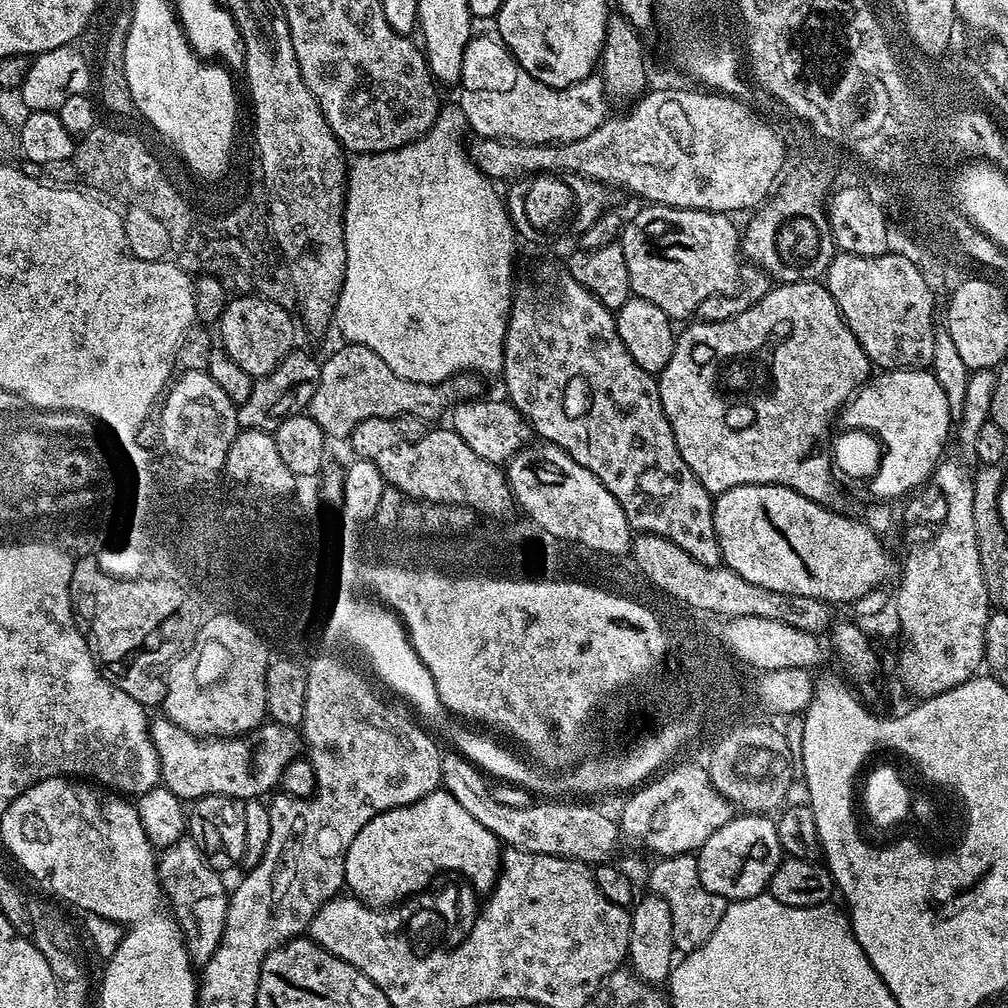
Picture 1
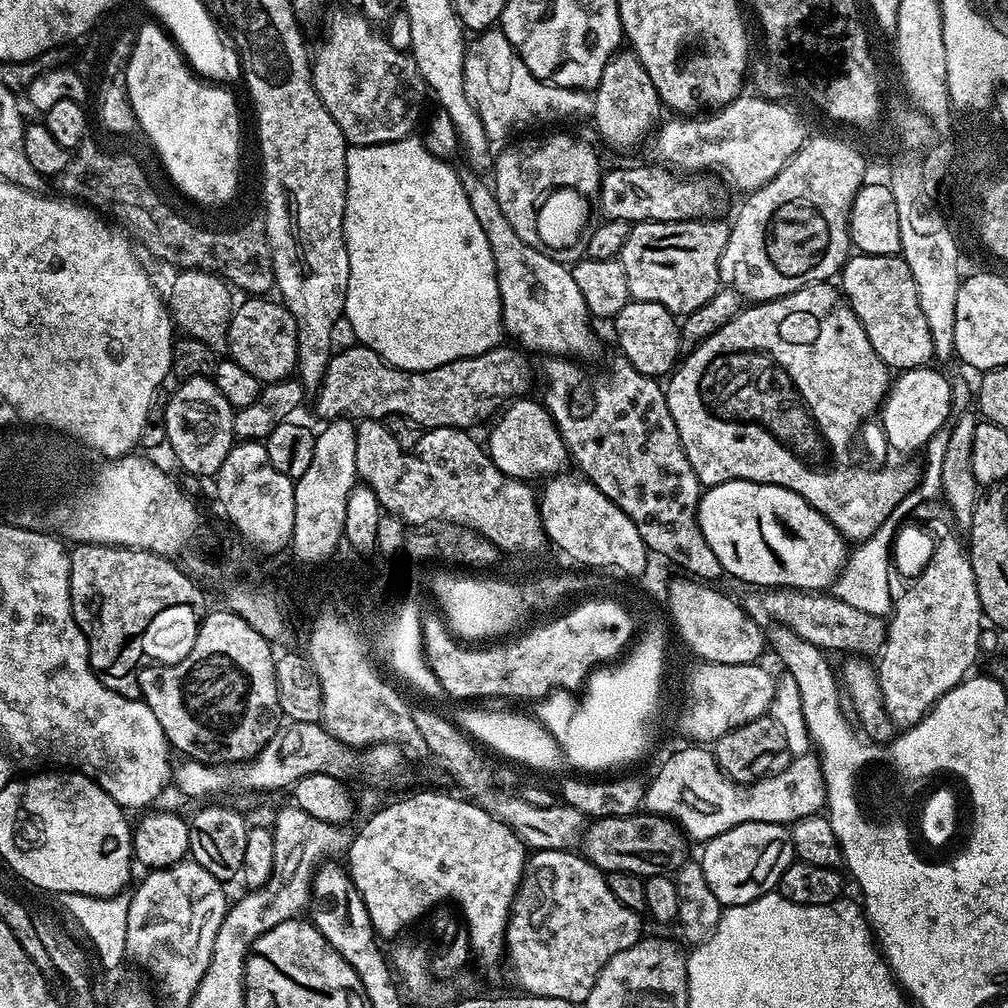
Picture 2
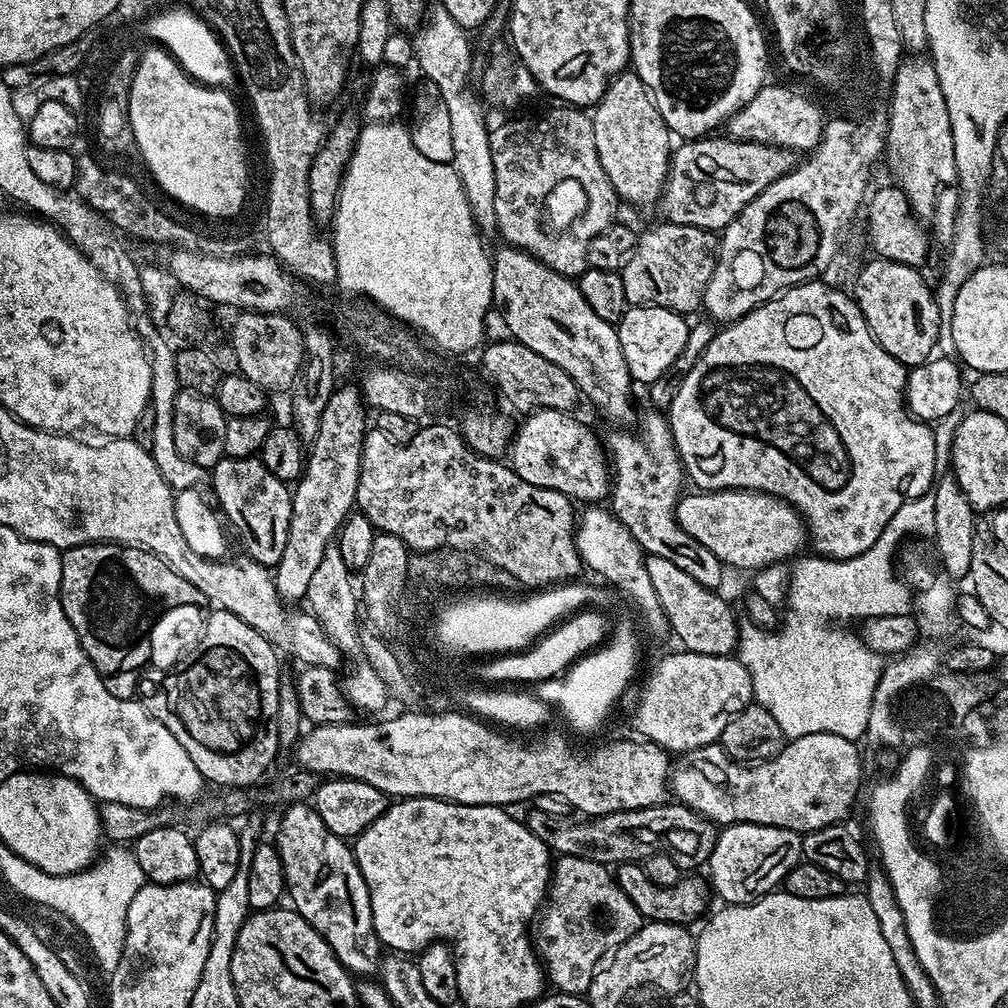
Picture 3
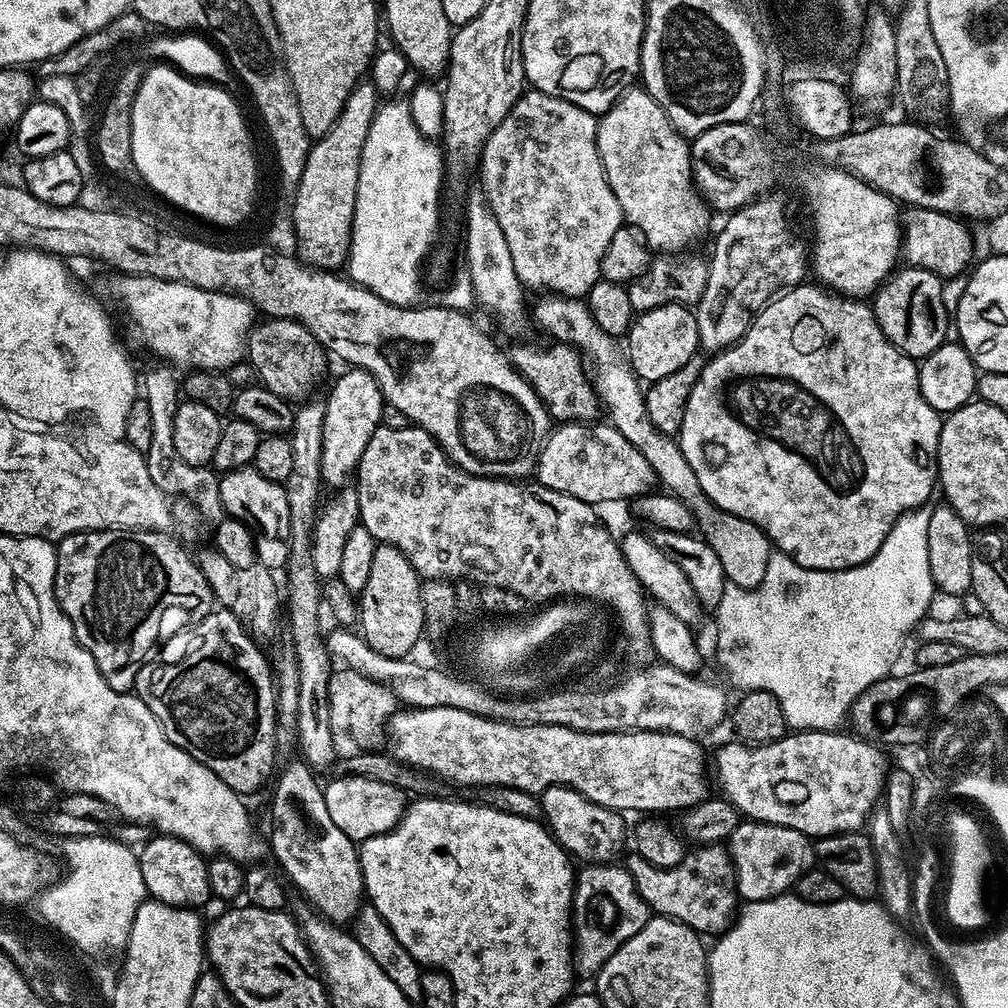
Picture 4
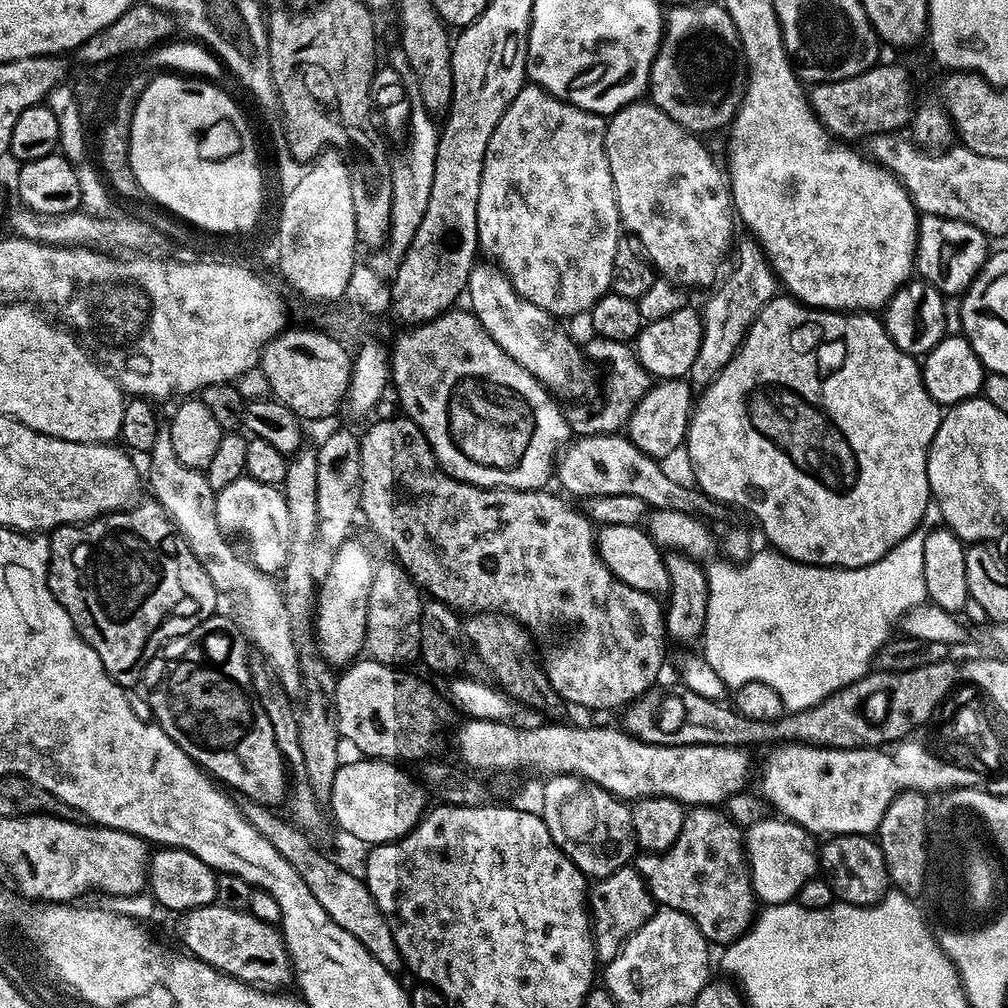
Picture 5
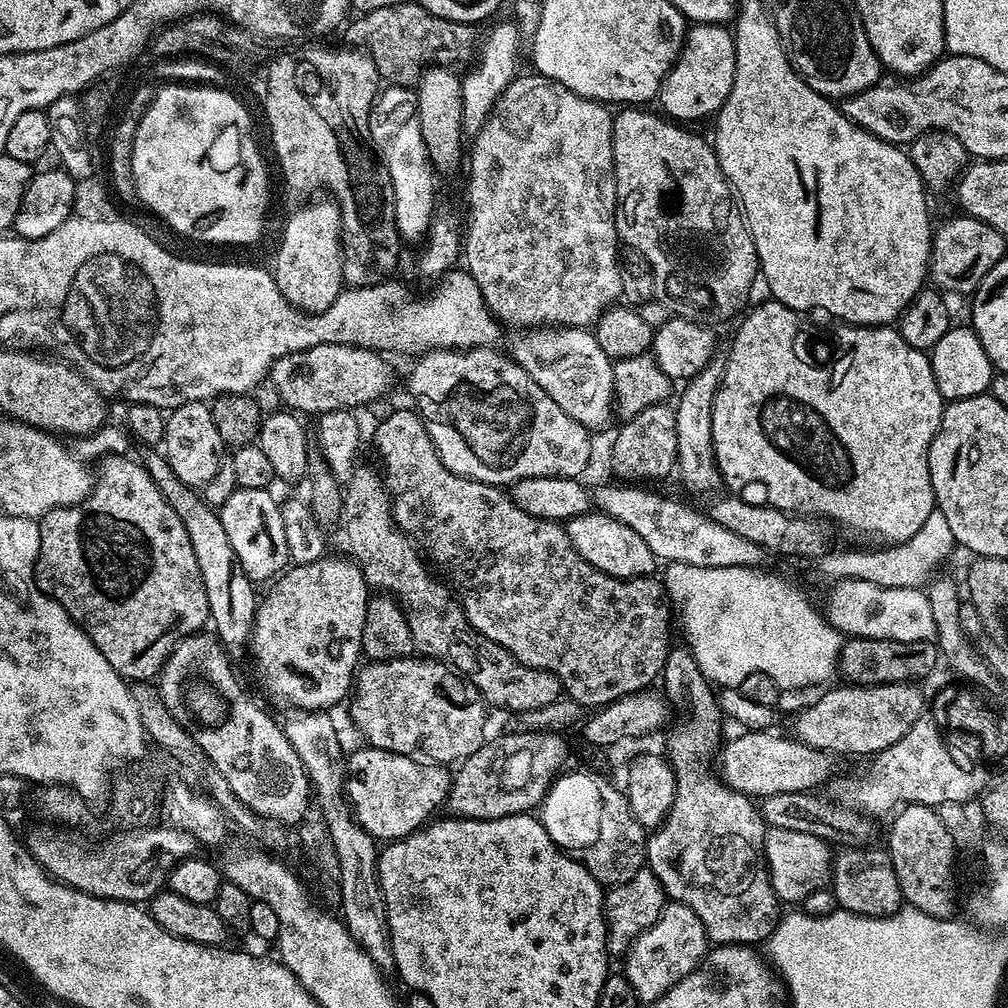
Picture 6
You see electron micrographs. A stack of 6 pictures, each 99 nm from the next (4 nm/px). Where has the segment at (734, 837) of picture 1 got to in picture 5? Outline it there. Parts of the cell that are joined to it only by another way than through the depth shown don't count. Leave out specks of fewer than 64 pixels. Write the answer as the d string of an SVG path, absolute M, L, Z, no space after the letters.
M765 818L746 830L748 879L761 905L787 904L795 901L798 890L818 872L818 844L813 833L783 818Z

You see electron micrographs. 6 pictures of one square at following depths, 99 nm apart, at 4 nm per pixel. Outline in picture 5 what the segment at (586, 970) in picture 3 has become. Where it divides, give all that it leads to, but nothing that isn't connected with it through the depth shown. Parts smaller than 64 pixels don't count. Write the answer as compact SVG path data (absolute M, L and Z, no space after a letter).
M635 867L619 868L614 874L599 877L589 887L586 907L592 921L592 941L596 959L601 965L608 965L622 950L622 946L657 911L646 882L638 875Z

